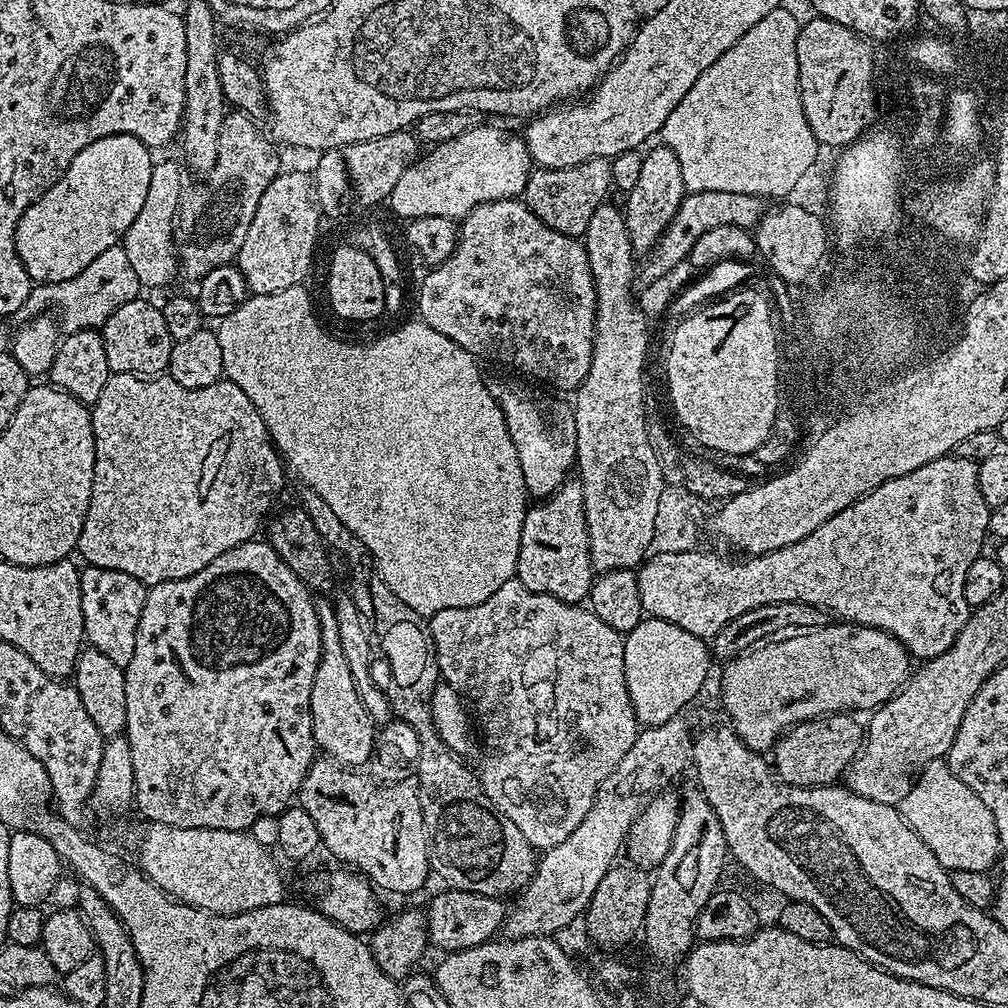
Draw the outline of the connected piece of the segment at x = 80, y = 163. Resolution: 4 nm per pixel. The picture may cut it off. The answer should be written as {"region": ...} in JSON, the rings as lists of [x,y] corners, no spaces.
{"region":[[[115,132],[112,136],[90,142],[72,159],[68,169],[41,194],[16,223],[16,249],[22,264],[36,284],[64,282],[85,270],[104,250],[119,245],[146,199],[150,187],[154,157],[150,149],[131,132]]]}

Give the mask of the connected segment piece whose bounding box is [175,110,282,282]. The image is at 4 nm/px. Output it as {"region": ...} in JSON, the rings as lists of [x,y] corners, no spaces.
{"region":[[[229,111],[222,122],[222,134],[218,134],[218,158],[214,158],[214,166],[203,173],[201,184],[189,187],[180,199],[175,220],[178,268],[192,282],[199,281],[214,266],[235,261],[242,242],[246,242],[250,222],[254,222],[254,210],[258,210],[262,194],[266,194],[266,186],[282,171],[277,145],[266,132],[264,137],[263,130],[252,120],[255,119],[247,112]]]}

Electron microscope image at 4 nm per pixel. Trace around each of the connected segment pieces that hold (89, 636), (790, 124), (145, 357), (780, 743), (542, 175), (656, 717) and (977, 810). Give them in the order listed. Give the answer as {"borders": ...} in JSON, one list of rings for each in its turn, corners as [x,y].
{"borders":[[[[88,566],[81,571],[80,589],[87,643],[123,669],[130,658],[134,658],[134,642],[138,638],[138,622],[142,618],[142,606],[146,606],[148,588],[141,580],[122,570]]],[[[787,6],[775,8],[773,12],[766,14],[766,18],[762,18],[762,22],[750,26],[750,30],[746,30],[746,34],[742,34],[742,38],[738,38],[738,42],[734,42],[734,46],[730,46],[730,50],[726,50],[726,54],[722,54],[722,58],[718,58],[718,62],[714,62],[714,66],[702,70],[702,78],[698,78],[698,82],[694,82],[694,86],[690,86],[690,90],[686,90],[686,98],[682,98],[682,102],[678,102],[678,106],[674,106],[674,110],[670,110],[670,118],[666,118],[658,136],[666,147],[674,150],[674,155],[678,157],[678,166],[682,166],[682,182],[685,193],[701,192],[702,190],[726,190],[730,194],[784,198],[793,189],[794,182],[809,168],[810,162],[814,161],[818,142],[806,122],[806,114],[802,110],[802,98],[800,97],[800,75],[798,74],[798,58],[796,57],[796,43],[798,42],[800,25],[801,21],[796,20],[795,14]]],[[[137,298],[119,306],[102,327],[106,362],[109,373],[132,372],[135,376],[151,378],[167,373],[170,362],[170,350],[173,346],[170,330],[166,330],[166,318],[163,307],[151,304],[144,298]]],[[[855,715],[815,716],[813,720],[803,720],[787,729],[774,745],[774,771],[781,781],[803,788],[835,785],[836,778],[847,773],[866,735],[862,724],[852,716]]],[[[593,158],[578,166],[537,167],[529,174],[522,199],[538,219],[546,222],[546,226],[558,230],[560,234],[580,238],[583,237],[594,210],[598,210],[598,206],[609,199],[608,192],[611,188],[611,163],[604,158]]],[[[644,618],[638,626],[634,626],[634,630],[630,630],[624,636],[624,673],[626,674],[626,690],[630,694],[630,702],[634,706],[634,714],[636,715],[636,723],[640,726],[658,727],[659,724],[666,723],[670,718],[674,718],[682,709],[689,707],[693,703],[691,701],[704,688],[704,683],[708,680],[708,652],[710,656],[710,648],[708,648],[701,637],[690,634],[686,630],[682,630],[682,626],[674,626],[665,620],[657,620],[655,618]]],[[[947,763],[926,765],[913,782],[910,794],[906,794],[906,798],[898,807],[907,824],[920,835],[926,846],[930,846],[930,850],[934,850],[938,862],[944,868],[988,872],[994,856],[1001,853],[998,826],[994,826],[994,814],[990,814],[986,802],[982,802],[982,798],[978,798],[978,794],[974,794],[974,790],[970,790],[966,782],[962,782],[948,769]]]]}

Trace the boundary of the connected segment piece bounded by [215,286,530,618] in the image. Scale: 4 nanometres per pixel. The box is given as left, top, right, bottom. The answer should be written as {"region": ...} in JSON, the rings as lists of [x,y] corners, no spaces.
{"region":[[[297,286],[278,290],[274,294],[249,295],[244,304],[234,310],[234,314],[219,321],[220,328],[215,329],[215,334],[218,346],[222,346],[224,376],[233,380],[246,394],[246,398],[254,402],[272,435],[272,443],[291,471],[293,468],[308,483],[307,487],[317,492],[326,506],[330,506],[330,510],[334,510],[334,514],[338,514],[338,518],[342,518],[342,522],[346,522],[346,526],[350,526],[350,530],[362,538],[365,553],[371,559],[372,556],[376,559],[375,571],[386,582],[386,586],[390,586],[390,590],[394,590],[394,594],[406,602],[406,606],[419,612],[421,617],[431,618],[443,608],[465,608],[486,602],[486,598],[490,598],[498,586],[515,577],[522,522],[530,507],[530,497],[522,478],[522,462],[518,460],[518,450],[510,438],[506,418],[493,389],[484,385],[484,376],[476,365],[479,364],[477,357],[467,348],[446,338],[446,334],[438,334],[438,330],[419,318],[413,318],[409,324],[400,324],[393,332],[377,340],[368,340],[365,344],[339,340],[320,325],[306,289]]]}

